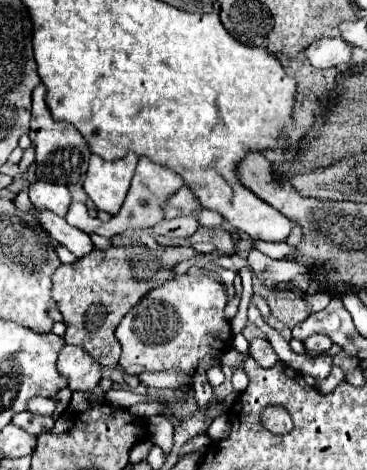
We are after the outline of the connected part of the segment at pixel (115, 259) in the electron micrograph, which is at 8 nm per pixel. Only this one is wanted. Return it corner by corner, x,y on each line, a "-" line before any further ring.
126,246
96,250
74,264
60,264
52,276
52,298
64,316
64,340
68,344
82,346
98,364
116,368
120,358
120,344
114,336
116,326
128,308
138,304
138,300
148,290
164,284
174,276
168,264
178,264
192,254
194,248
150,250
146,246

